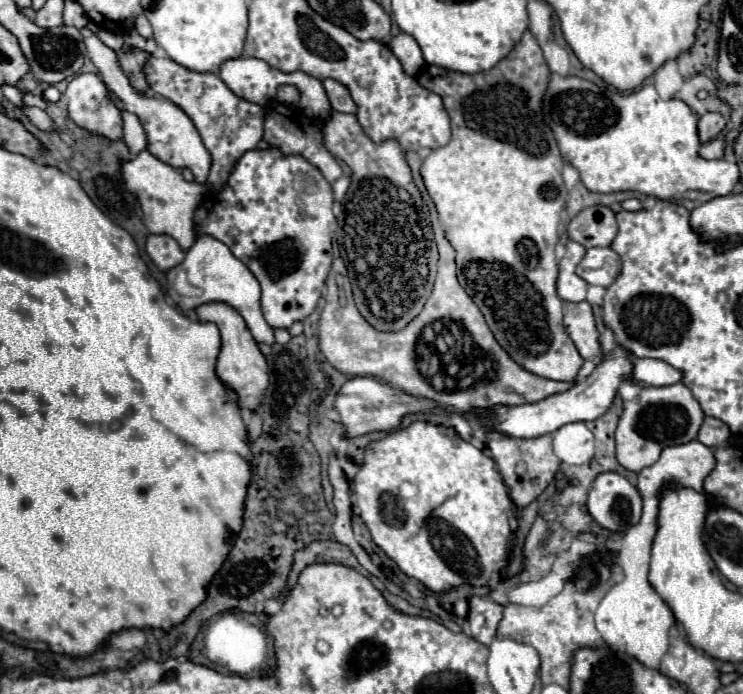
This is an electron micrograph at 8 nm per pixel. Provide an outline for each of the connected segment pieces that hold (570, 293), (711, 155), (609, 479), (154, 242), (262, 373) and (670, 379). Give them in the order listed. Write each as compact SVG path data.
M568 239L566 255L560 261L560 275L558 275L558 283L556 283L558 297L562 301L584 301L586 299L588 283L576 275L576 265L584 257L584 253L586 253L586 249L580 243Z
M712 139L700 147L700 157L704 159L720 159L724 155L726 141L724 139Z
M600 473L594 481L594 489L588 493L588 513L590 517L604 529L622 533L628 527L636 525L642 515L642 497L636 487L630 485L630 481L618 473Z
M150 235L146 239L146 253L160 271L168 271L184 261L184 249L170 235Z
M204 303L204 305L196 307L194 311L200 321L212 321L220 329L222 349L220 349L218 363L216 363L216 375L220 377L220 381L224 385L228 385L230 389L234 389L238 393L242 407L256 409L256 405L260 403L262 391L268 387L268 363L266 363L264 355L260 353L258 343L250 335L242 315L226 303Z
M634 359L632 361L632 381L638 381L642 385L662 387L662 385L674 385L680 381L680 371L670 367L668 363L660 359Z

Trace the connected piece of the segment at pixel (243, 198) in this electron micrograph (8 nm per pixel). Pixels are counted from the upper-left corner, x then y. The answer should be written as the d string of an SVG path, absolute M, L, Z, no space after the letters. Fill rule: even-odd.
M278 149L248 151L232 169L226 187L210 195L194 215L196 233L208 233L226 243L258 279L262 287L262 311L274 329L290 329L294 321L306 319L318 305L324 281L332 265L332 185L300 155L282 155ZM236 229L236 235L230 231Z

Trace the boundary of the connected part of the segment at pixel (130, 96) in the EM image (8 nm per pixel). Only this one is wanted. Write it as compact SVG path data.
M82 29L84 33L84 43L86 43L86 49L88 49L88 55L90 59L94 61L94 65L100 69L100 77L104 79L104 83L108 85L108 91L110 91L110 97L112 101L118 105L118 109L126 109L130 113L134 113L142 127L144 127L144 133L146 133L146 141L148 141L148 151L158 157L160 161L168 163L170 167L174 169L190 169L196 177L198 183L204 183L206 177L208 177L208 151L202 143L202 137L198 133L198 129L194 127L192 119L178 107L174 105L172 101L164 99L164 97L148 97L146 93L140 93L136 91L128 77L120 71L120 67L116 65L116 53L106 47L96 33L92 33L90 29Z

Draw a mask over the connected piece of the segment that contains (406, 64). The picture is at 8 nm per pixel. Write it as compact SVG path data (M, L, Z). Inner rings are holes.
M408 33L396 35L388 45L390 45L392 53L400 59L400 63L402 63L402 67L404 67L404 71L406 71L408 75L412 75L412 77L418 75L420 69L426 65L418 43L416 43Z

